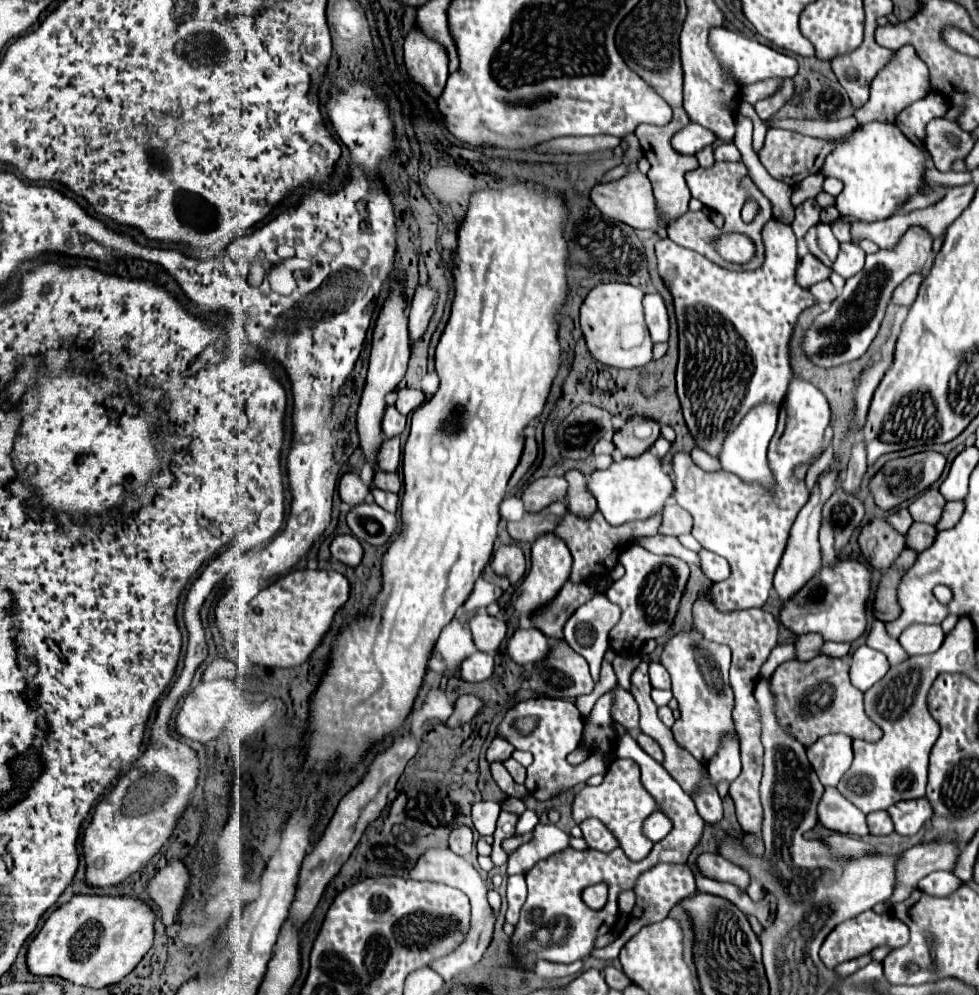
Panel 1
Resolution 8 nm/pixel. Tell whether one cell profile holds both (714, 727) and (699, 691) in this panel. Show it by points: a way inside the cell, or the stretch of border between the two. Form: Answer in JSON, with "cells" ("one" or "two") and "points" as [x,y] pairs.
{"cells":"one","points":[[715,706]]}

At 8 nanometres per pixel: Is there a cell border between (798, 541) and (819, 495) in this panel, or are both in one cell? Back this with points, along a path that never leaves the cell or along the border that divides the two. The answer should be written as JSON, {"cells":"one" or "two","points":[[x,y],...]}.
{"cells":"one","points":[[804,519]]}

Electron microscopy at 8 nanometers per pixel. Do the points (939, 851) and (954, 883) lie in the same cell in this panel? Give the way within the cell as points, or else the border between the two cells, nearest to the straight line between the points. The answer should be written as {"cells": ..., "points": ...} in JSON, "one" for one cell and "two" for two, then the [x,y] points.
{"cells":"two","points":[[918,888],[918,883],[925,876],[931,874],[934,871],[951,872]]}

